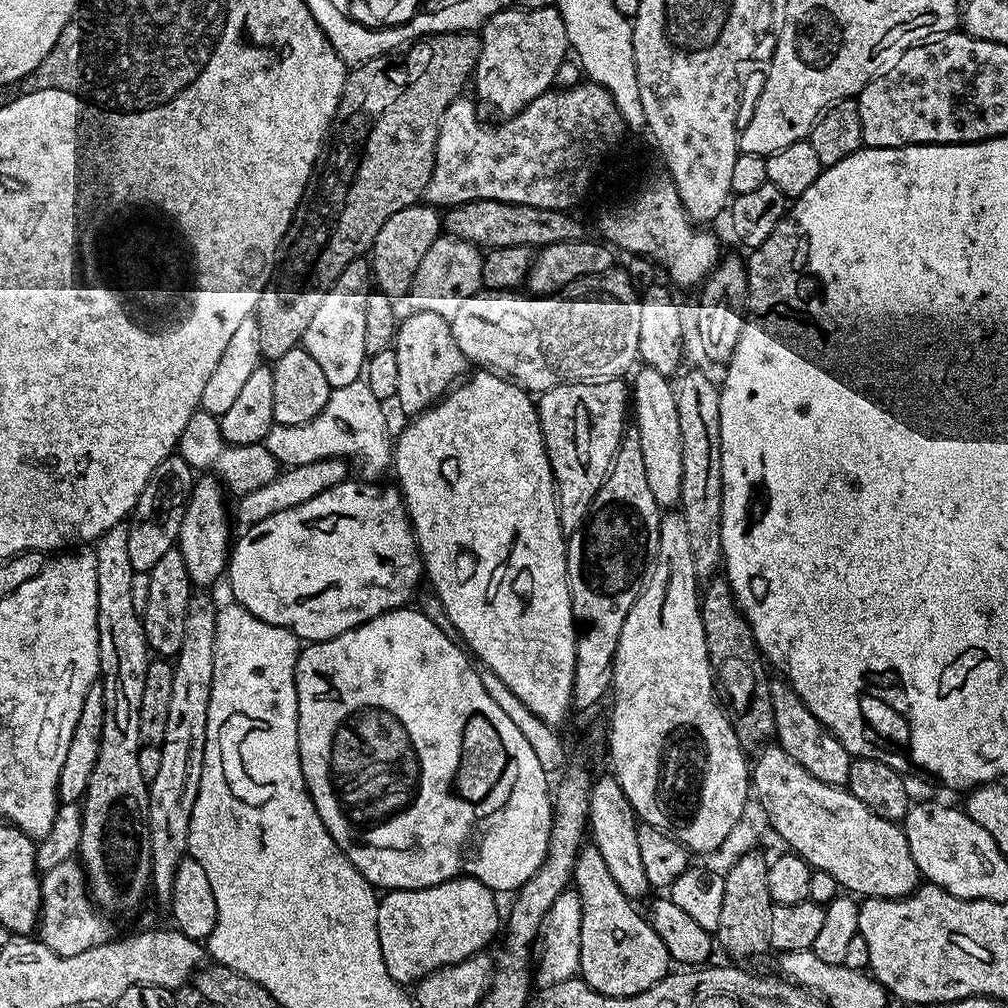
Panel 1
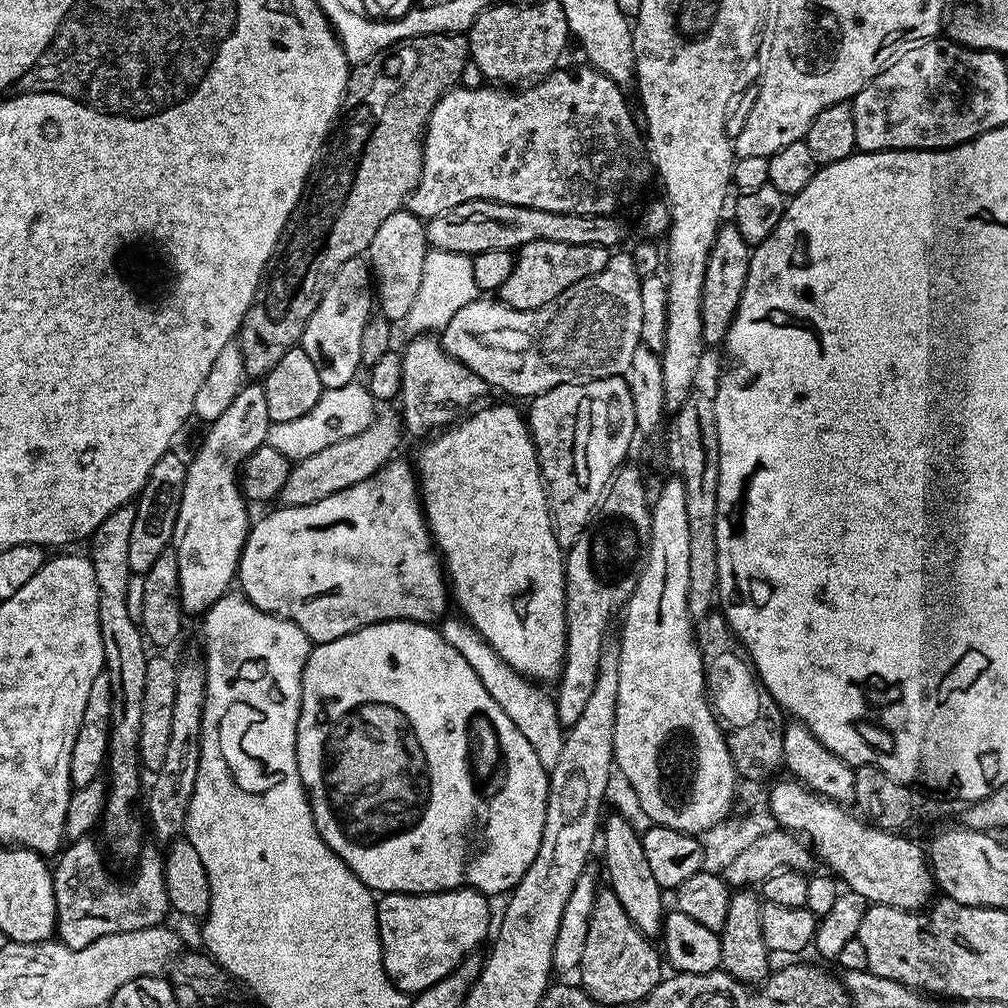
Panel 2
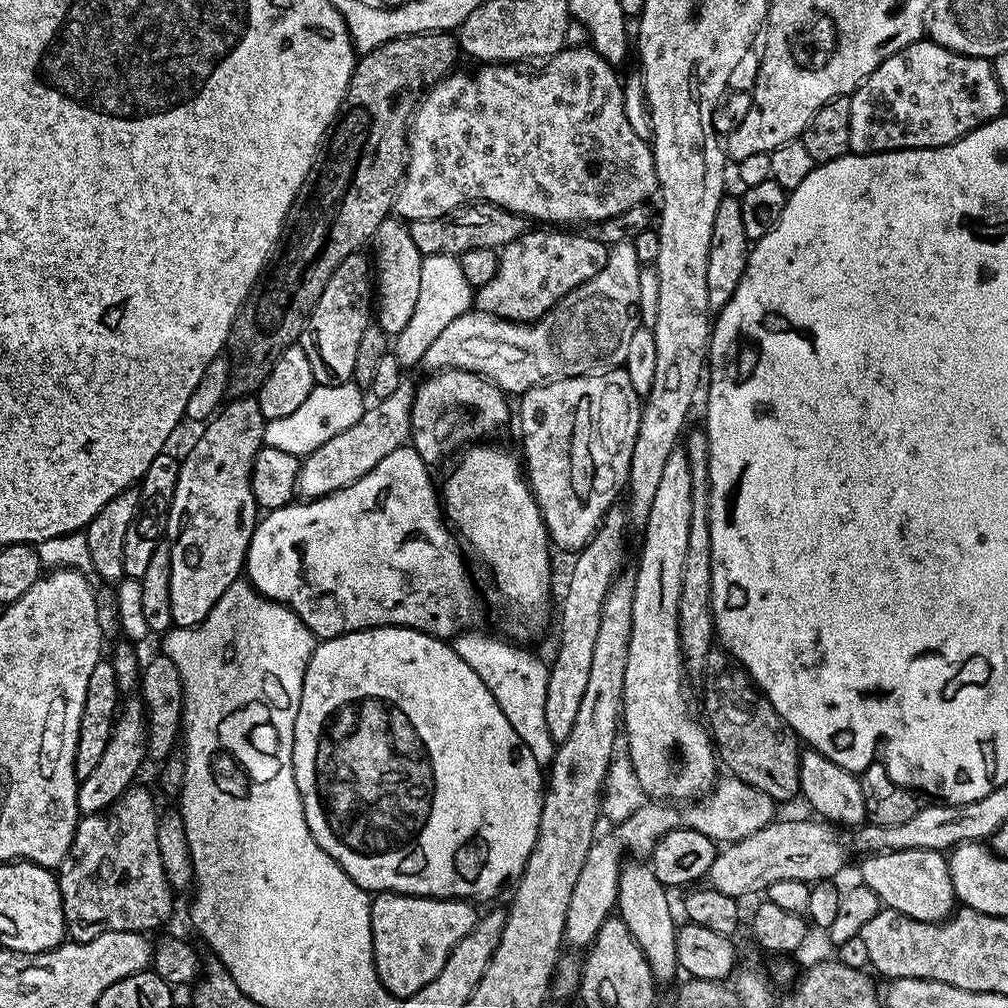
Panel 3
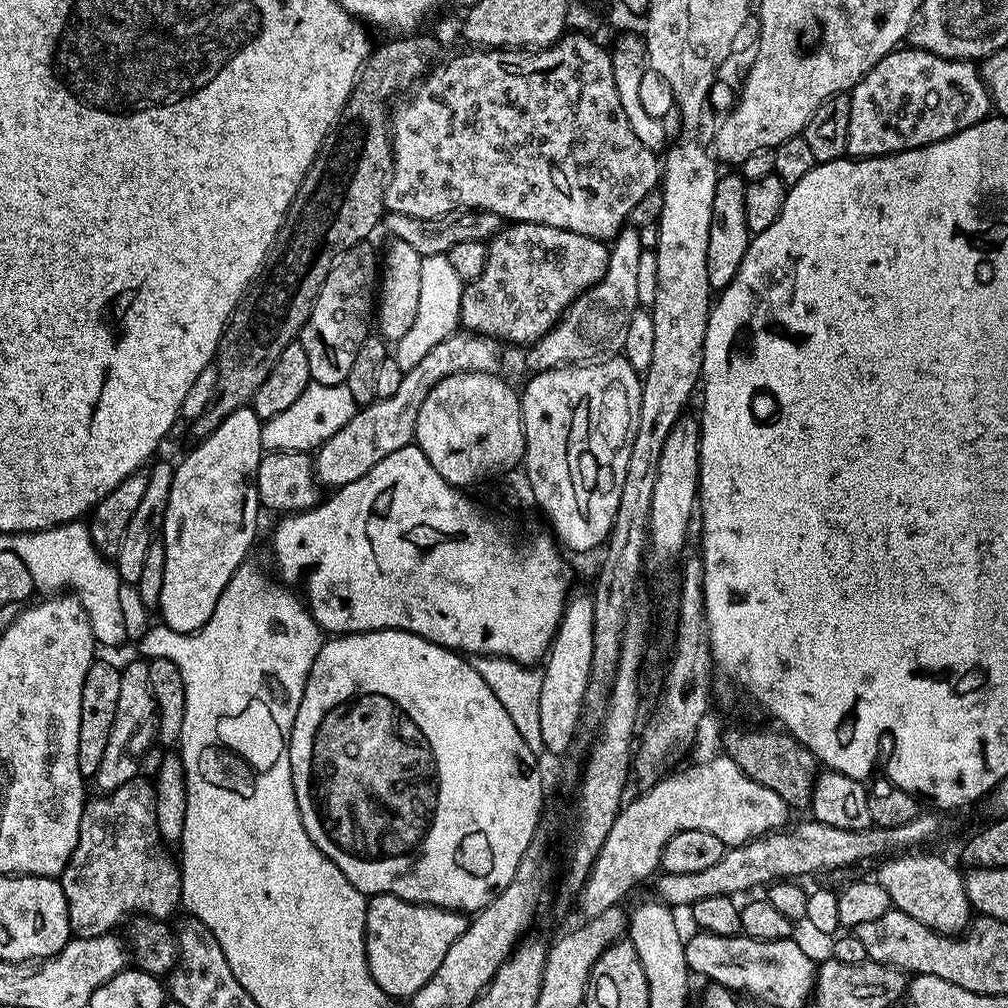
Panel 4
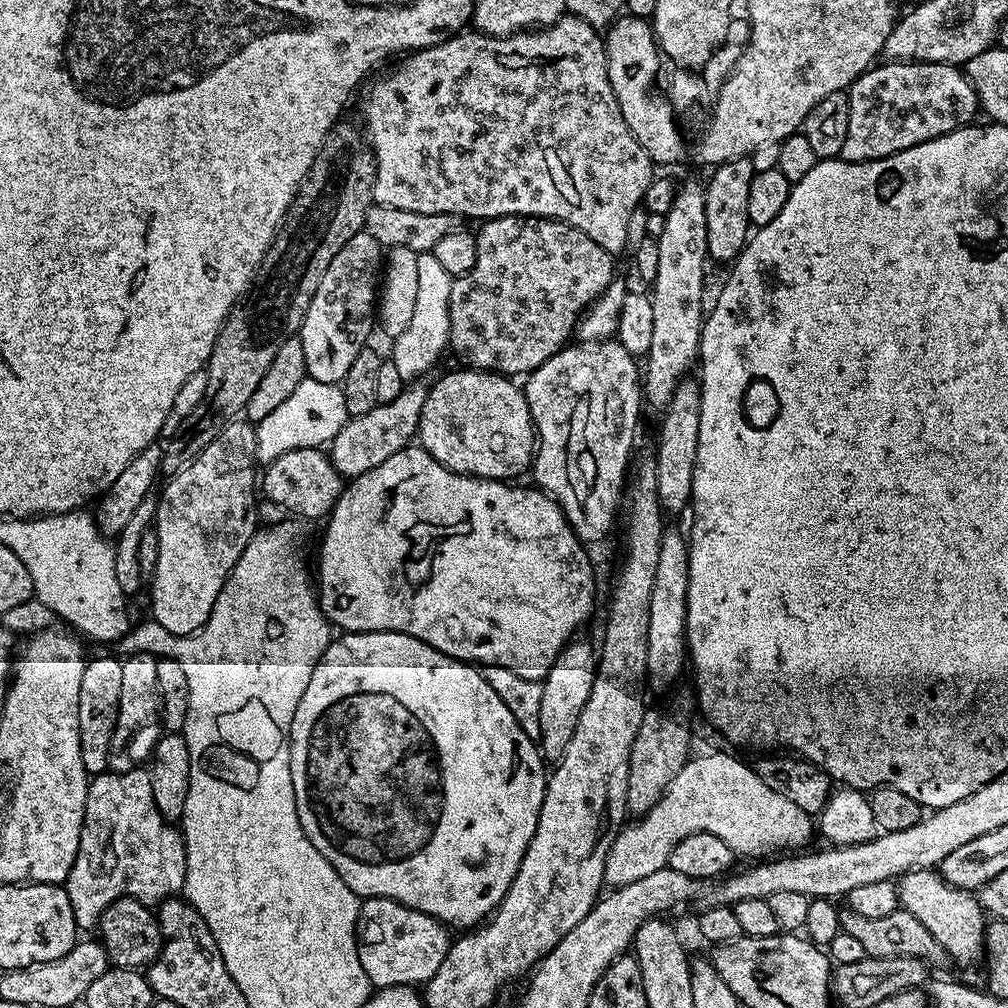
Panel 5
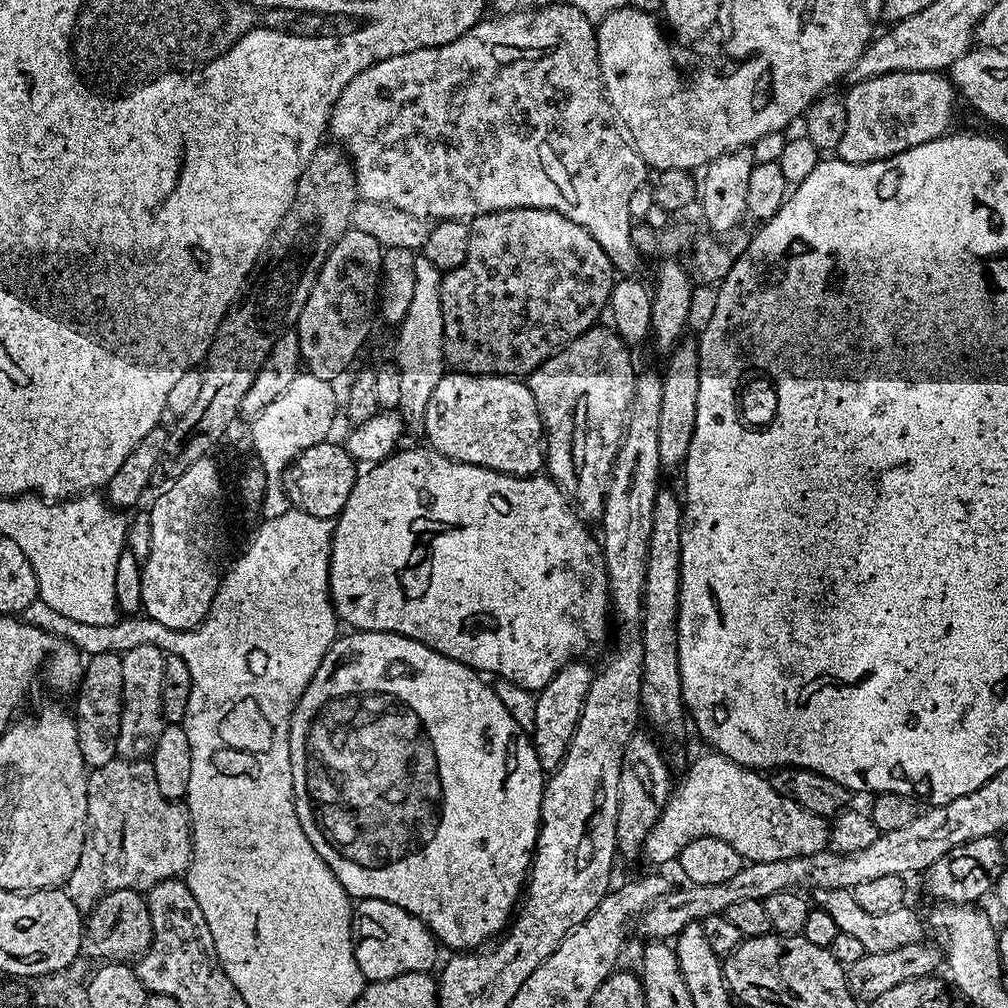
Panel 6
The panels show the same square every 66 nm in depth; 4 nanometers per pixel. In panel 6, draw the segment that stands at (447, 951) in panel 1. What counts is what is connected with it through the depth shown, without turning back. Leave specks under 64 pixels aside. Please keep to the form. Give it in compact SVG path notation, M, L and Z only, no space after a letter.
M382 898L355 901L352 910L352 945L358 970L362 970L368 982L398 978L398 974L411 972L431 973L437 967L438 941L432 931L414 914L402 910L402 906Z

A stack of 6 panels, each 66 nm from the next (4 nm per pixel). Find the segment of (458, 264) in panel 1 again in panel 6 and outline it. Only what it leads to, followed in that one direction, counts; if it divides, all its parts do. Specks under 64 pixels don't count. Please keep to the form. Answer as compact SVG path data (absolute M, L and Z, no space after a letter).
M423 254L415 255L413 297L405 318L396 330L398 336L394 363L399 367L401 375L401 401L398 411L409 429L419 429L423 425L426 405L430 402L431 394L434 394L435 387L446 371L440 296L441 275Z

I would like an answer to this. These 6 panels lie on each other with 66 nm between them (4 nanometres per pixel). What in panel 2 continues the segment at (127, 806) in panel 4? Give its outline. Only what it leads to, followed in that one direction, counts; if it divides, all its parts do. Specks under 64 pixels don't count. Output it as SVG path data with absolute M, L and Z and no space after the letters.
M92 838L71 841L59 853L60 861L52 868L56 903L55 935L59 943L67 948L90 946L90 942L106 934L159 928L167 921L164 919L170 916L161 849L148 846L141 851L134 864L136 873L132 880L112 880L100 857L101 845L97 844Z

